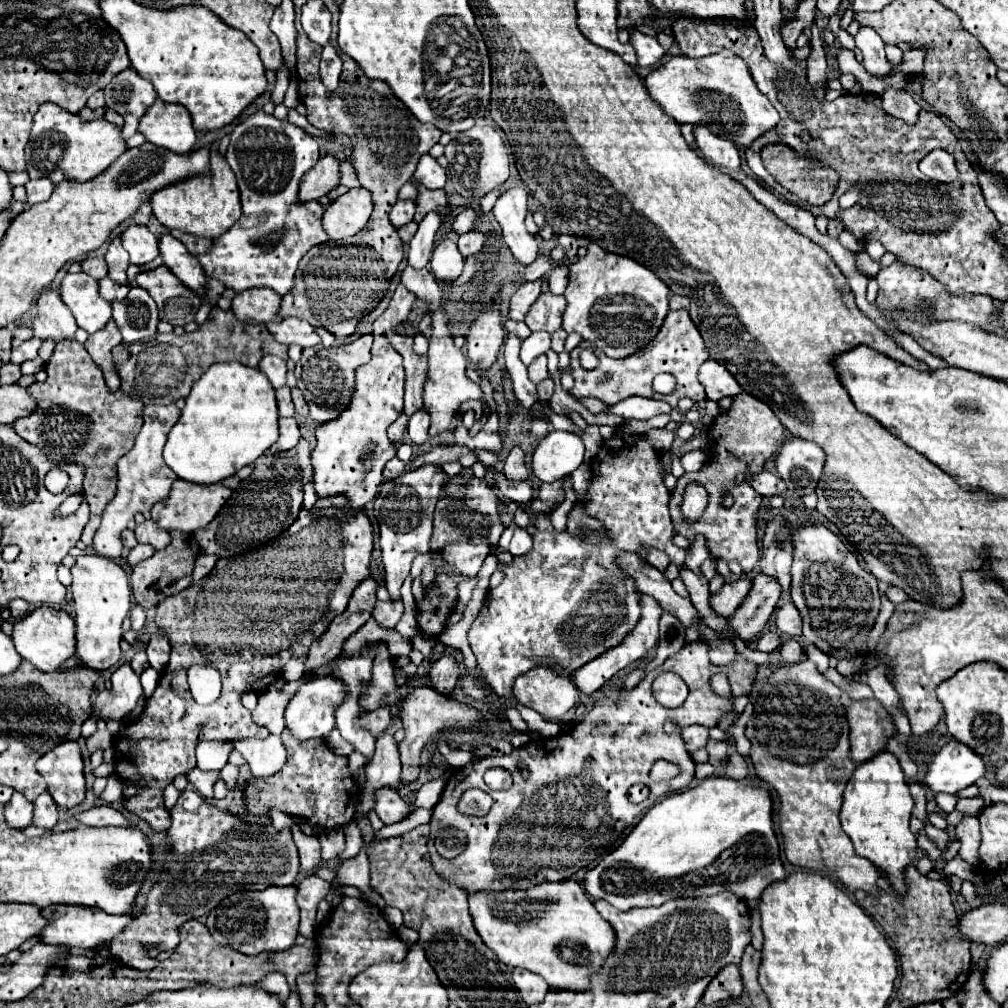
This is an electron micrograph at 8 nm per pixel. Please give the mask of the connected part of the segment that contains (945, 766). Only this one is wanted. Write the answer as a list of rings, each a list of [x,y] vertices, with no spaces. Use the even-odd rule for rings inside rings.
[[[951,740],[927,766],[921,784],[925,784],[935,794],[957,794],[963,788],[975,784],[983,774],[985,756],[975,754],[957,740]]]

